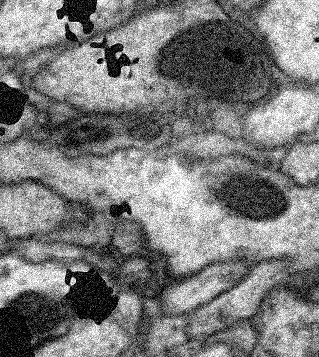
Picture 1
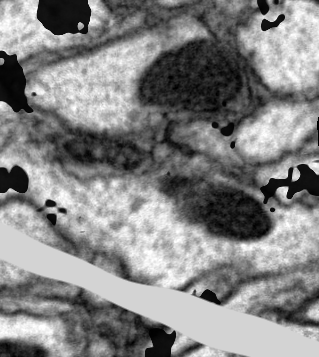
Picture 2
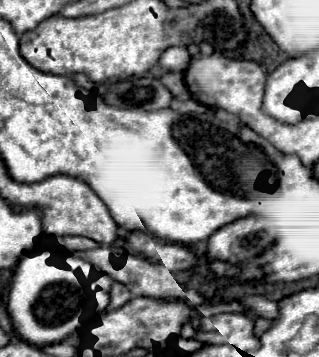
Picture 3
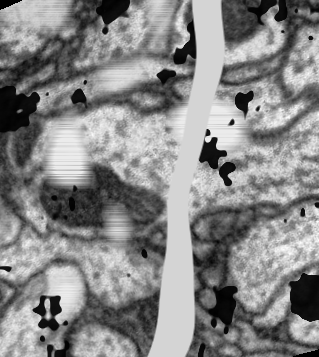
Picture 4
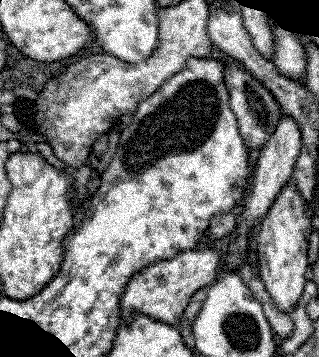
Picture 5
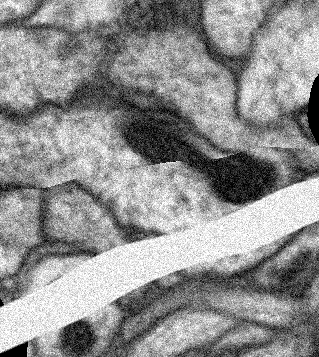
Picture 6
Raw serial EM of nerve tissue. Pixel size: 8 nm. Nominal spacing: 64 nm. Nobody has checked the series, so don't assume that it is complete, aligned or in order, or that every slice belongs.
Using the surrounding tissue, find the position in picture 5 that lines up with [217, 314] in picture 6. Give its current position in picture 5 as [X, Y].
[281, 190]

